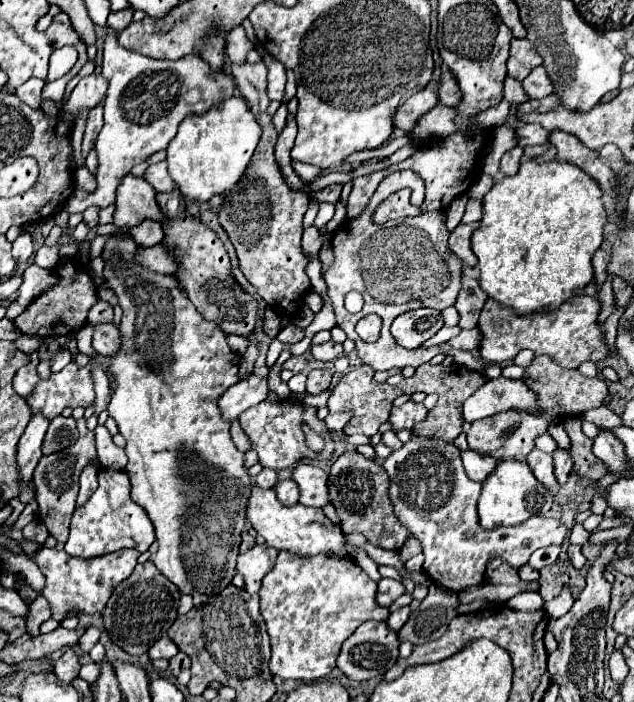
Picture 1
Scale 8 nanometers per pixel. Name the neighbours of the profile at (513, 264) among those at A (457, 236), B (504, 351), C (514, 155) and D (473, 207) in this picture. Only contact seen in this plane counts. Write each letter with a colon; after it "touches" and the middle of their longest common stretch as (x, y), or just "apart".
A: touches (470, 244)
B: touches (527, 313)
C: touches (512, 175)
D: touches (481, 211)

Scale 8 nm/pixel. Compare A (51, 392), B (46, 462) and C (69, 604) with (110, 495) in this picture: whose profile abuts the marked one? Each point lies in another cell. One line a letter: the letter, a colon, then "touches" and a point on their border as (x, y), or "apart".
A: apart
B: touches (70, 523)
C: touches (102, 555)

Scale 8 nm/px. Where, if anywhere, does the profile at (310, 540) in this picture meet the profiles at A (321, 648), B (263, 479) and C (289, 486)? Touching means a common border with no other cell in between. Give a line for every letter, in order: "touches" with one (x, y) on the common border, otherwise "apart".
A: touches (313, 554)
B: touches (262, 487)
C: touches (281, 502)

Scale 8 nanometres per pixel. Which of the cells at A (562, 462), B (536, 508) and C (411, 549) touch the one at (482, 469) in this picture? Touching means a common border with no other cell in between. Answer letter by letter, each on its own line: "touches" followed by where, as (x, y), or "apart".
A: apart
B: touches (490, 473)
C: apart

